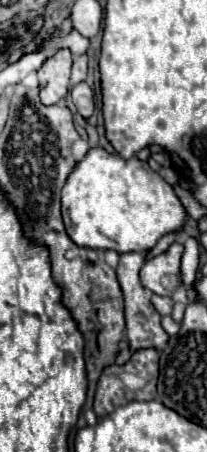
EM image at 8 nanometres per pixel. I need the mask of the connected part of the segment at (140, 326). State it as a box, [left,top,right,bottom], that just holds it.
[116,253,168,351]

